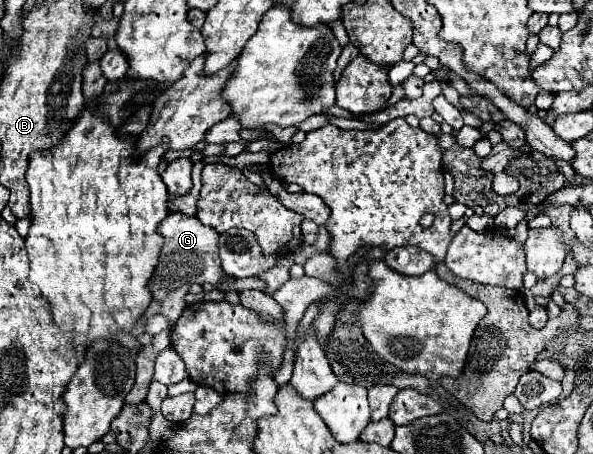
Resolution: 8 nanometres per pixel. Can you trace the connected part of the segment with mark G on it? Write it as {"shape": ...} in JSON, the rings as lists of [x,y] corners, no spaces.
{"shape":[[[170,213],[156,229],[164,237],[162,253],[156,265],[156,271],[152,279],[148,281],[148,289],[152,293],[152,299],[160,303],[160,315],[164,315],[170,325],[176,325],[178,317],[182,315],[186,307],[186,293],[190,285],[194,283],[214,283],[224,277],[224,271],[220,267],[218,259],[218,233],[212,231],[212,227],[202,225],[196,217],[188,217],[184,213]]]}

